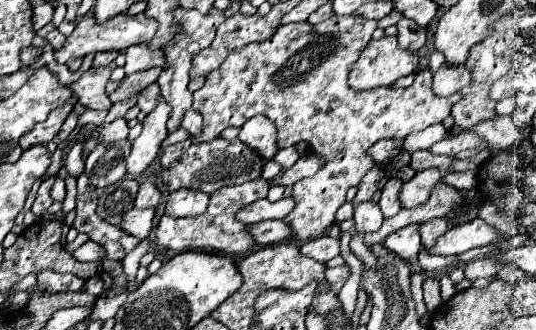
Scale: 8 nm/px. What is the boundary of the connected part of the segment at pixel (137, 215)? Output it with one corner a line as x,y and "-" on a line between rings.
135,207
123,217
121,229
139,239
147,239
151,233
151,227
153,227
153,217
155,217
155,207
147,207
147,209

